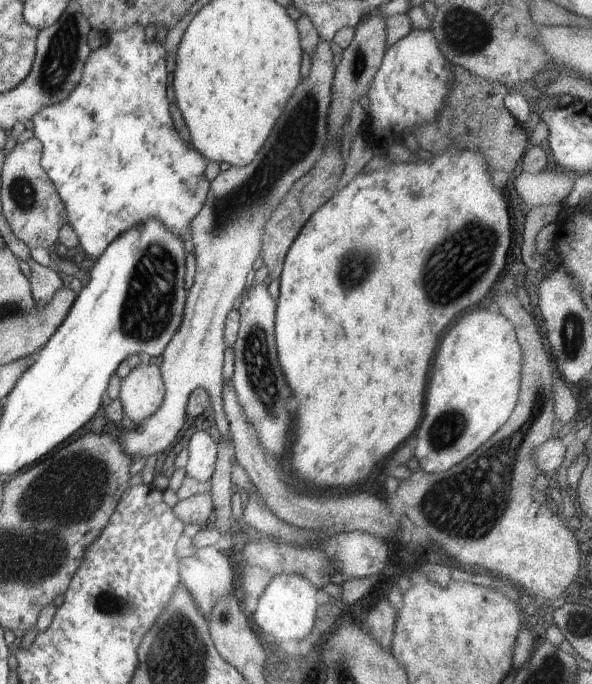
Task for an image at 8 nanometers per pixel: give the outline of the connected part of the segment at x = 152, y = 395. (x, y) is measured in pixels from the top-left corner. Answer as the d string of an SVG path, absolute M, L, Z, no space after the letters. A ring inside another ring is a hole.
M139 364L121 379L120 388L118 399L129 422L137 423L152 416L165 397L164 381L156 364Z

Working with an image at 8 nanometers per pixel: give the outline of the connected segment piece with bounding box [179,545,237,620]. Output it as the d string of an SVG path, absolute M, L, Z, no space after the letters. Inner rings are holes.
M212 545L198 548L192 556L180 559L182 584L189 590L206 620L217 601L233 594L232 581L237 576L232 570L229 556L228 552L222 552Z

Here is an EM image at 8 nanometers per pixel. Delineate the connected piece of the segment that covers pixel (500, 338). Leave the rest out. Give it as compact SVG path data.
M480 308L468 312L458 320L458 324L450 328L450 332L440 342L432 364L424 418L416 430L418 446L415 457L422 471L441 473L456 466L482 446L510 418L521 387L522 357L515 326L502 313Z

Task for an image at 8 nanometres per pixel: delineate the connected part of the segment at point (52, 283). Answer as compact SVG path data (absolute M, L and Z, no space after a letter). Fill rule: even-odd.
M34 259L28 260L27 263L32 270L29 278L30 296L38 307L44 308L53 299L56 291L64 287L64 283L58 272L51 267L39 265Z

